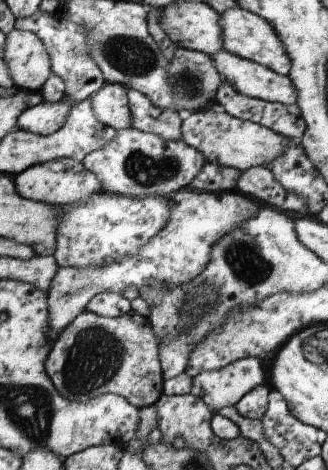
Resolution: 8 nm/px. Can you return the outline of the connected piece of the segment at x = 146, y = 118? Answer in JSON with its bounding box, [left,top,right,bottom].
[127,89,182,141]

